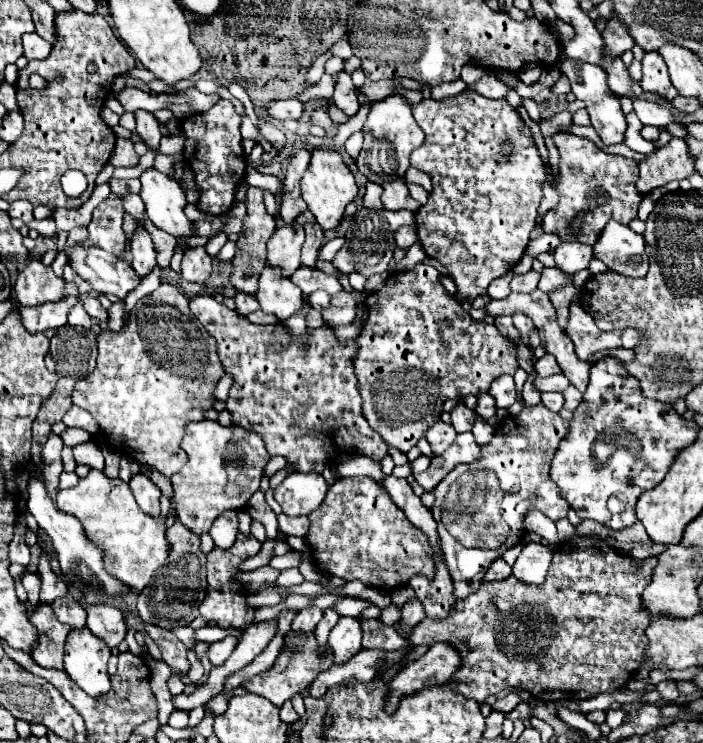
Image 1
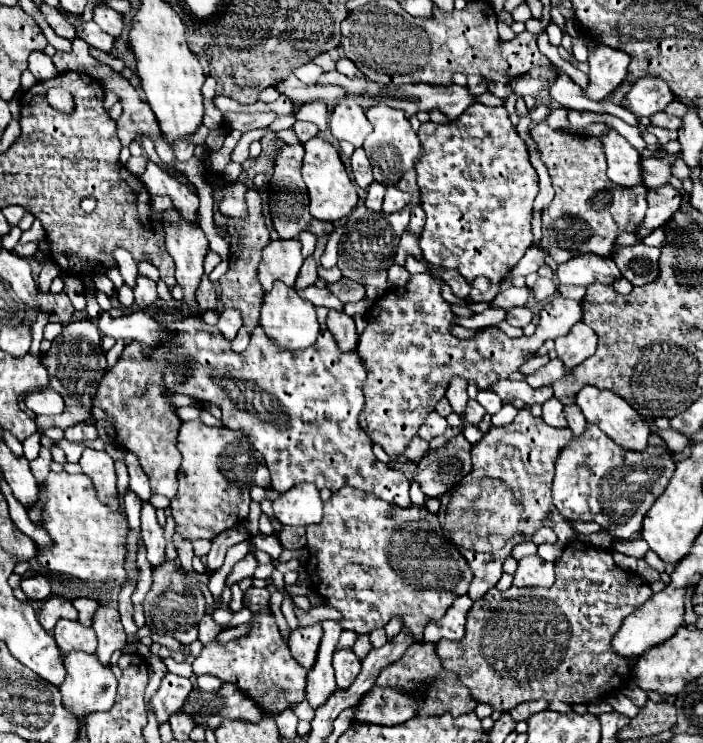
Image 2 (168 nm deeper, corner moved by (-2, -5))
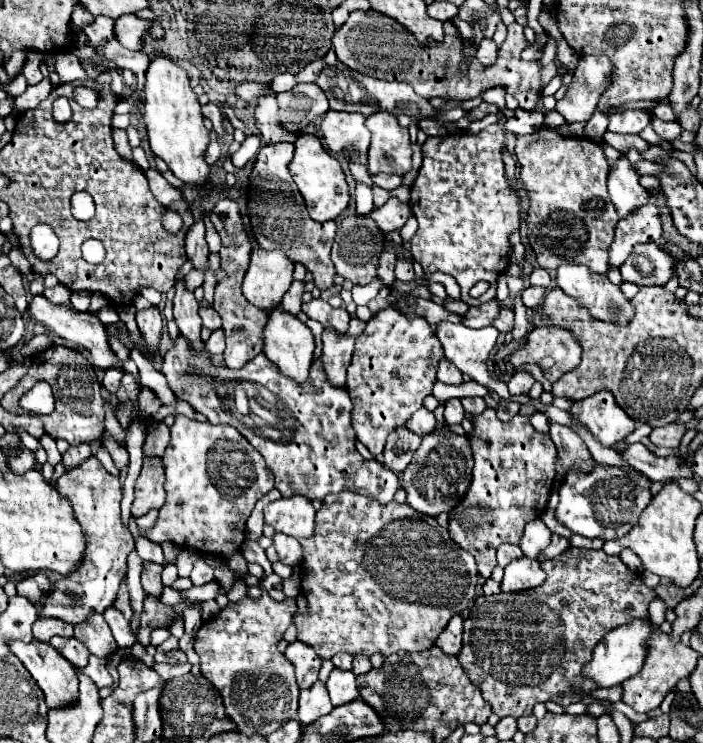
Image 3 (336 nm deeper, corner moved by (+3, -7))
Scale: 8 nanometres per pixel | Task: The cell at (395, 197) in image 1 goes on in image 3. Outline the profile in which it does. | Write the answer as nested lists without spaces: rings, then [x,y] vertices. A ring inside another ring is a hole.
[[[389,197],[389,201],[383,207],[373,209],[369,217],[387,235],[405,225],[405,221],[411,217],[411,209],[409,209],[409,205],[403,205],[397,197]]]

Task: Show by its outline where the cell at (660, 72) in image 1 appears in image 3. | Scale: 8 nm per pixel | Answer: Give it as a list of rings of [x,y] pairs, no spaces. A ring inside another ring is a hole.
[[[625,111],[625,113],[617,113],[609,117],[609,131],[613,133],[631,133],[631,135],[639,135],[645,125],[649,125],[649,115],[645,111]]]

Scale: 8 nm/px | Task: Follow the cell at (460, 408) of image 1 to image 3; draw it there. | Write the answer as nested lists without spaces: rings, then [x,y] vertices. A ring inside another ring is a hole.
[[[443,357],[443,359],[439,361],[437,379],[439,379],[441,383],[447,383],[447,385],[459,385],[459,383],[463,381],[463,375],[461,375],[461,371],[459,371],[447,357]]]

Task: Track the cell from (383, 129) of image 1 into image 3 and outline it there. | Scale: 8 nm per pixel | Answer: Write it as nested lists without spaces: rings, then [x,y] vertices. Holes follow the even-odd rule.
[[[373,113],[365,121],[371,131],[369,173],[405,175],[411,169],[411,141],[409,131],[397,123],[391,113]]]

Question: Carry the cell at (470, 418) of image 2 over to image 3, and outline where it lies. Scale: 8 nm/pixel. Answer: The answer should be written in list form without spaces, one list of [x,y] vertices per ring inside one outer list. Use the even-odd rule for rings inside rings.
[[[449,399],[445,403],[445,421],[447,425],[459,425],[465,417],[465,409],[461,407],[459,399]]]

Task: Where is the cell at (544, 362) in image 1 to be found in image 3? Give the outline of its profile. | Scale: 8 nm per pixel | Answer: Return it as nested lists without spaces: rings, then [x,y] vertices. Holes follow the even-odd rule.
[[[517,371],[517,373],[509,379],[509,383],[507,383],[509,393],[511,393],[511,395],[525,395],[525,393],[529,393],[533,381],[535,381],[535,379],[533,379],[531,373],[527,373],[527,371]]]

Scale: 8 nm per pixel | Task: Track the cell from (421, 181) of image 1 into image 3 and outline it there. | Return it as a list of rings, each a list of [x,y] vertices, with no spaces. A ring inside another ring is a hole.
[[[375,175],[375,177],[373,177],[373,185],[383,187],[383,189],[387,189],[387,191],[393,191],[395,187],[403,185],[403,179],[401,179],[401,177],[395,177],[395,175]]]

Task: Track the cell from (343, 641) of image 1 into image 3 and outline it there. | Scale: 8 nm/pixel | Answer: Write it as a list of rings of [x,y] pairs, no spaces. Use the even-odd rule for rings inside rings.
[[[333,669],[325,685],[327,685],[327,693],[329,693],[329,697],[331,697],[333,707],[347,705],[347,703],[359,699],[357,679],[355,679],[355,675],[353,675],[351,671]]]

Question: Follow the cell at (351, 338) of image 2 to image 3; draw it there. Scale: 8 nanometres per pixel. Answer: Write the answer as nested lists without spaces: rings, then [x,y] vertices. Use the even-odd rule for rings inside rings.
[[[323,331],[323,369],[333,387],[345,387],[345,373],[351,363],[355,339],[347,335],[333,335],[333,331]]]

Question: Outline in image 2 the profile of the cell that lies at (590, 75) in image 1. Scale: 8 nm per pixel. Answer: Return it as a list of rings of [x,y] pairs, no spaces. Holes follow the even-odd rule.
[[[608,127],[608,133],[604,133],[600,141],[608,159],[608,177],[618,185],[638,185],[642,181],[640,153],[614,127]]]

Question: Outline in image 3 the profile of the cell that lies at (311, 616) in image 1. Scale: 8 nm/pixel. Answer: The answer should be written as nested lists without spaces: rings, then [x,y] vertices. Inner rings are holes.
[[[301,641],[289,643],[287,651],[285,651],[285,657],[295,665],[299,689],[313,687],[315,681],[317,681],[317,673],[321,669],[321,659],[313,651],[313,647],[307,647]]]

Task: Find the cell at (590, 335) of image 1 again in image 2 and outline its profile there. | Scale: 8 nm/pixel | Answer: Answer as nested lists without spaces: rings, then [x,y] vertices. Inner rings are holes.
[[[578,321],[568,335],[558,337],[554,343],[558,347],[558,357],[564,361],[566,369],[572,369],[586,361],[596,351],[598,337],[588,325]]]

